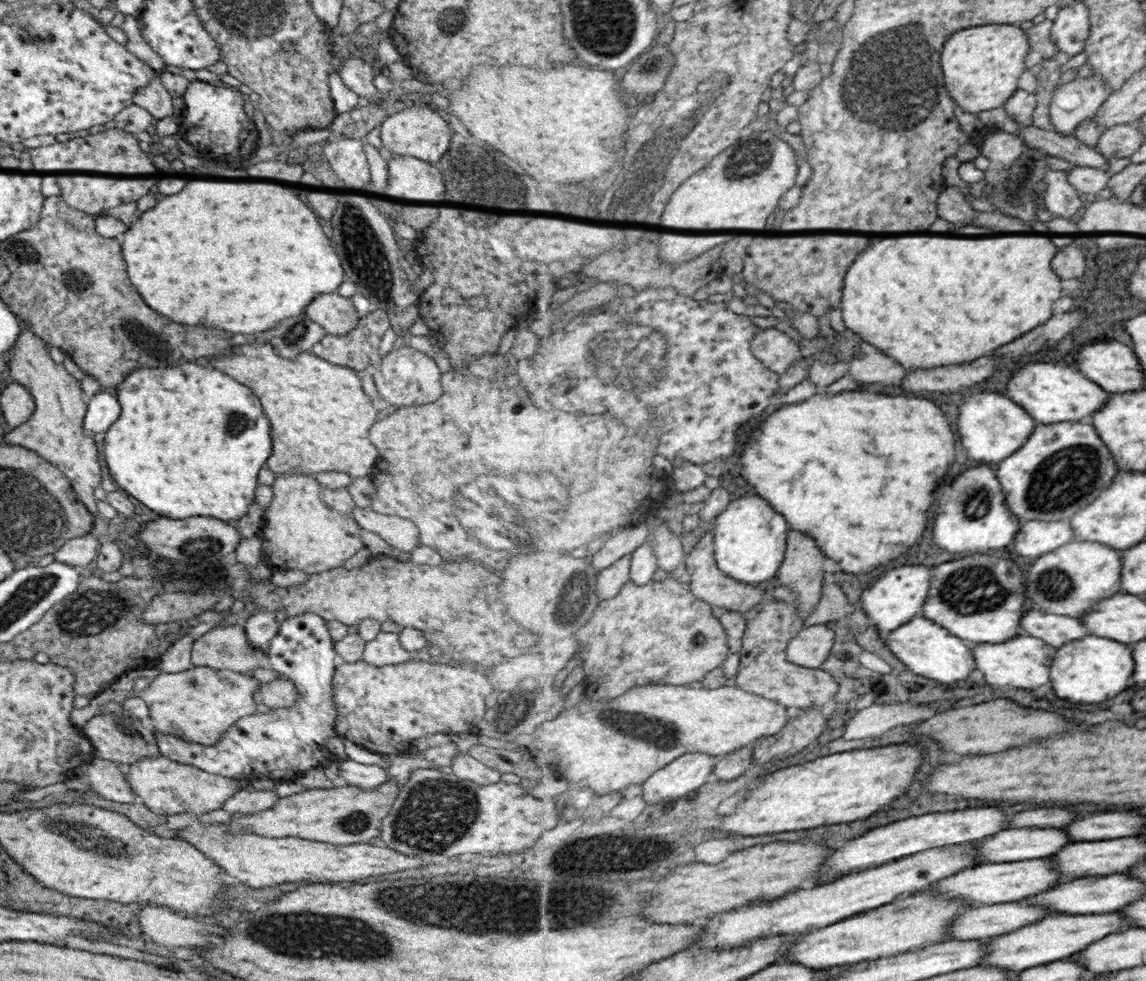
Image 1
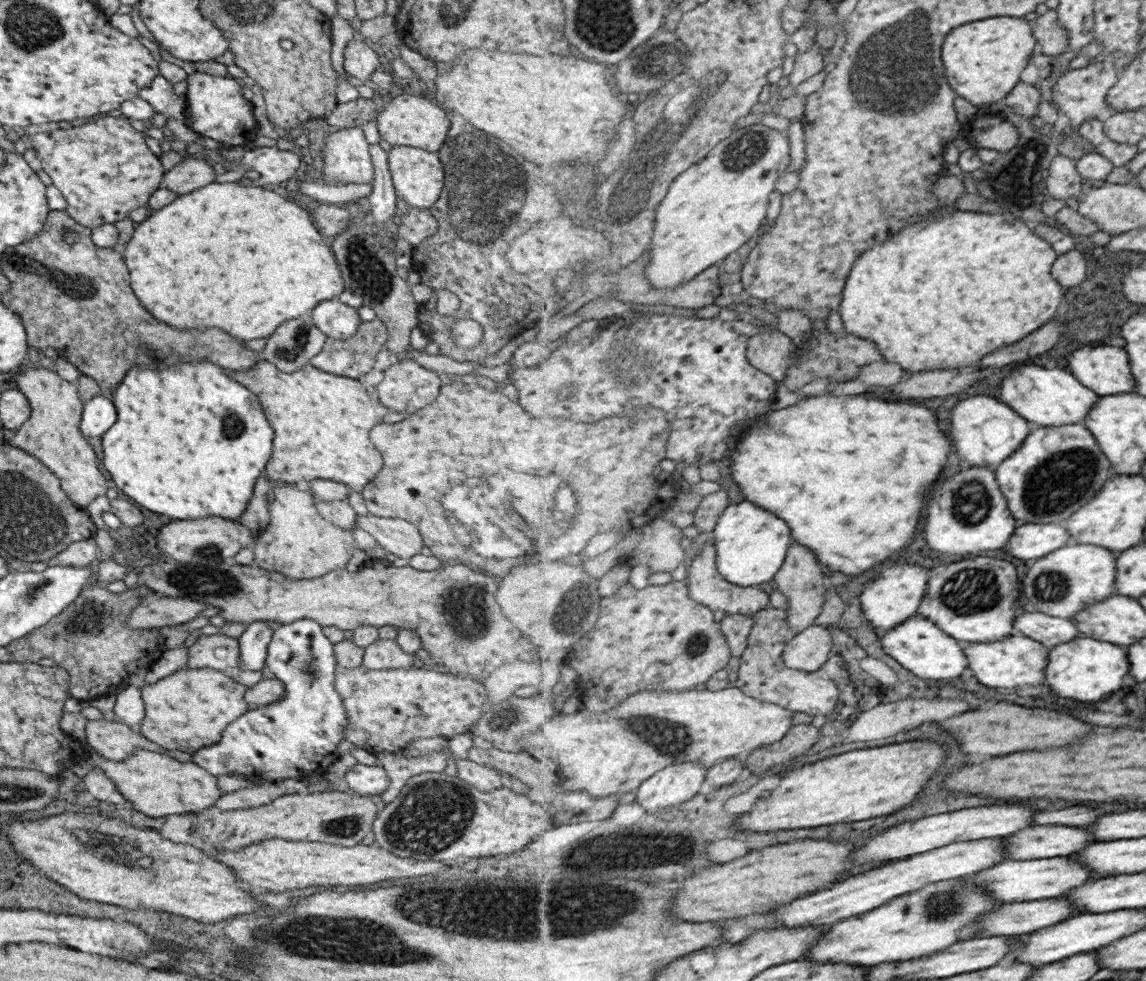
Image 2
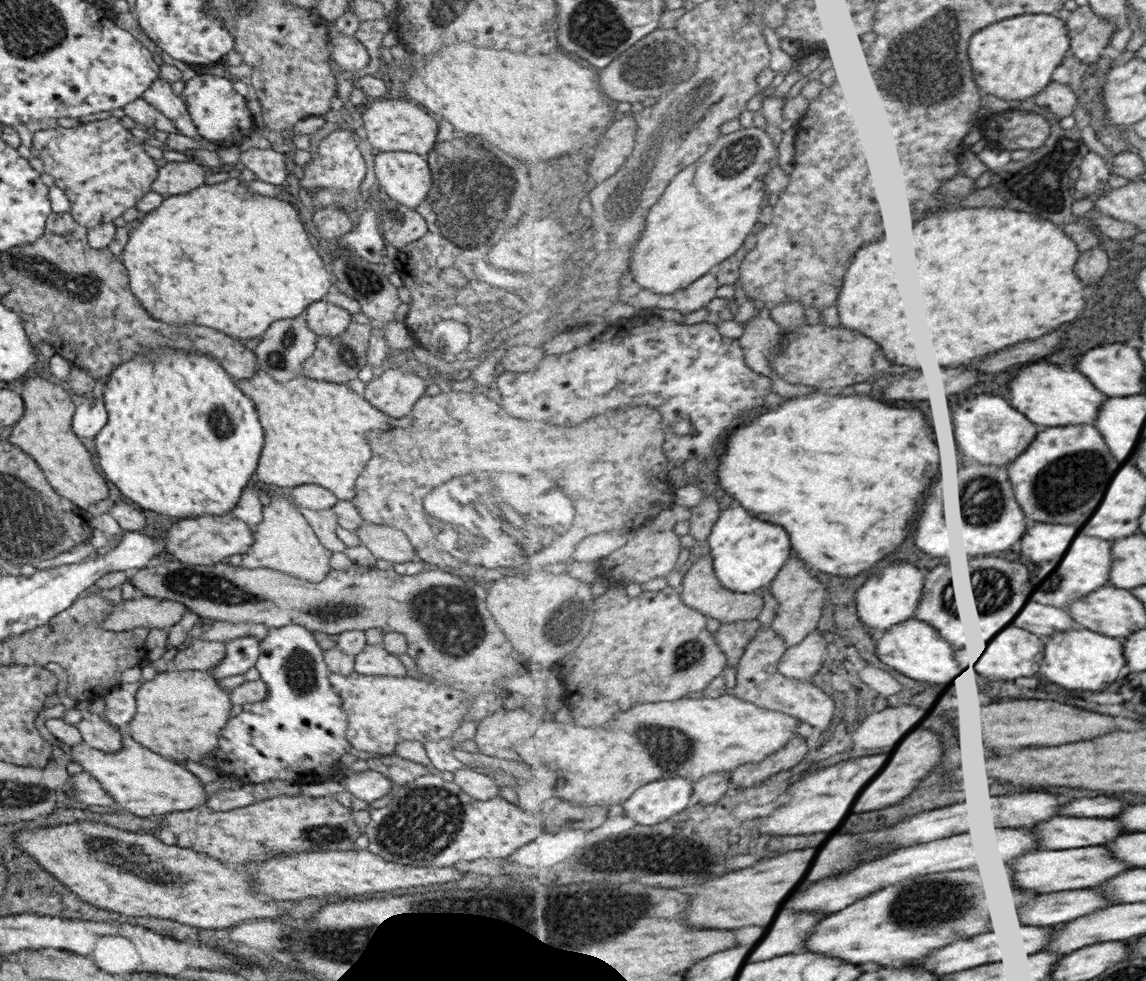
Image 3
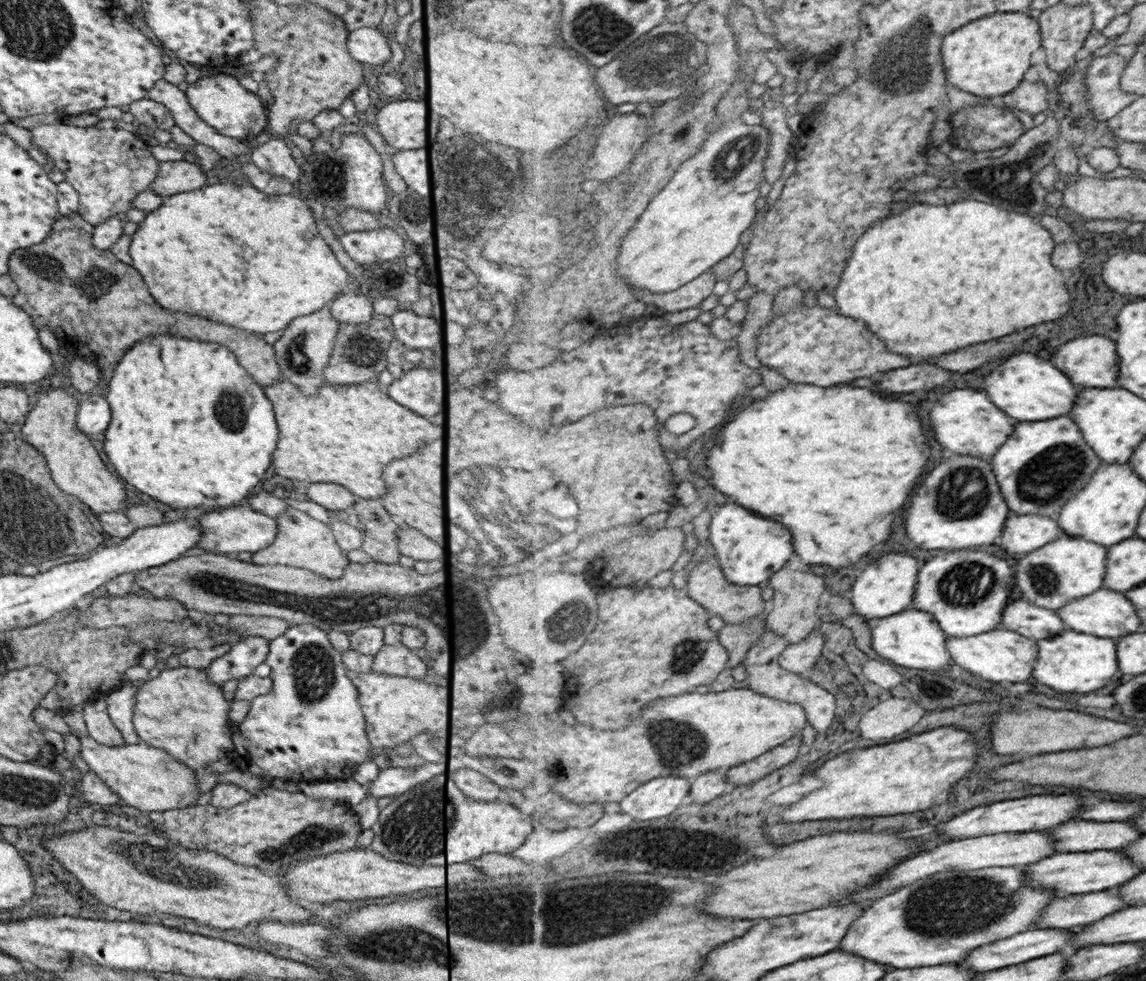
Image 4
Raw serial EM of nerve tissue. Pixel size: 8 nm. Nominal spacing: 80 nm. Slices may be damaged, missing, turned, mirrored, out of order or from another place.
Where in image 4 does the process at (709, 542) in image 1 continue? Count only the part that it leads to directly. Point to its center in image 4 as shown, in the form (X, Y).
(734, 603)

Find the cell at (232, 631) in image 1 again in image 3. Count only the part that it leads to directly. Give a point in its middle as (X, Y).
(200, 655)

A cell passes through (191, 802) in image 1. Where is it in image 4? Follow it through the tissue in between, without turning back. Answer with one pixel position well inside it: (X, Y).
(145, 778)

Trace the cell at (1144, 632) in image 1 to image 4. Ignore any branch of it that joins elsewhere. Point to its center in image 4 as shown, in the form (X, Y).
(1112, 615)

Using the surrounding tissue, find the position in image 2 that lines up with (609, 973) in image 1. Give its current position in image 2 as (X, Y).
(609, 974)

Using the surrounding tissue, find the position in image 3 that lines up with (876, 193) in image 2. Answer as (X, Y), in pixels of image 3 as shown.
(868, 198)

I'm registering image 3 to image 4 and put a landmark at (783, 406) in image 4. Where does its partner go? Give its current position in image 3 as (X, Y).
(786, 410)

